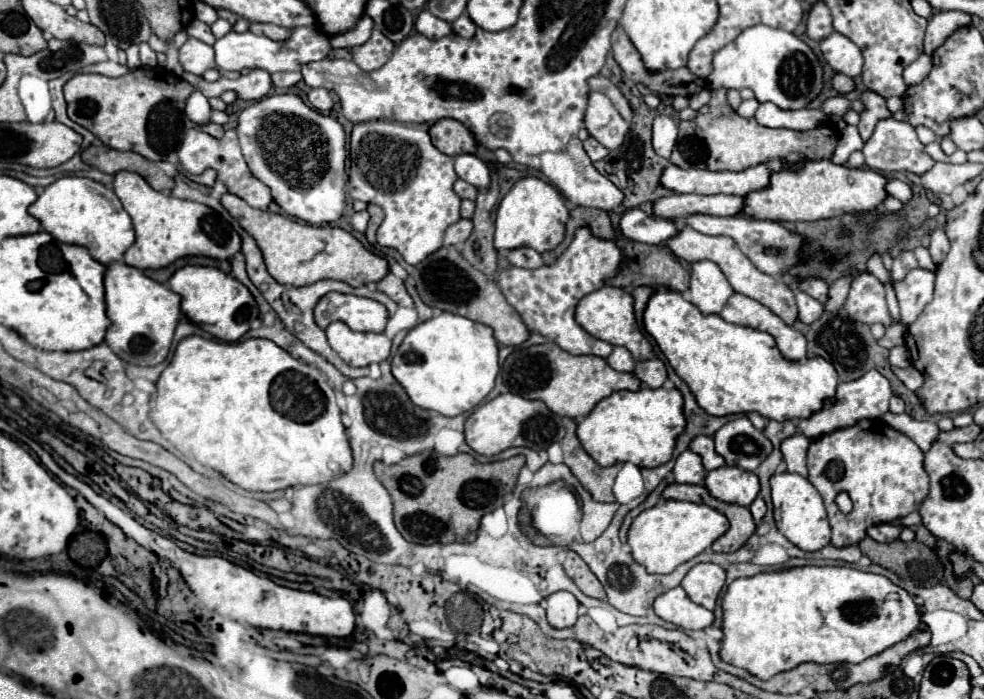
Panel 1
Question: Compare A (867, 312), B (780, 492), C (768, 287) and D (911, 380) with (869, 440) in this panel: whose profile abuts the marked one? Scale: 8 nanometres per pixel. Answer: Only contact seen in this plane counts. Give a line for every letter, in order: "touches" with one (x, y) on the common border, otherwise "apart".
A: apart
B: touches (824, 506)
C: apart
D: apart

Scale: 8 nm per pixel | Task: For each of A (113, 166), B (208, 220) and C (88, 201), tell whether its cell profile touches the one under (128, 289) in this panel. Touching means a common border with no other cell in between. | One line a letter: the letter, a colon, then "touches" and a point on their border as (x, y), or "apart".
A: apart
B: touches (132, 265)
C: touches (114, 261)

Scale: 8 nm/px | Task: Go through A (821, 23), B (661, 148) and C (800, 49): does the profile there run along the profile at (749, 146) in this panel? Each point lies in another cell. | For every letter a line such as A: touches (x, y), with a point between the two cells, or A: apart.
A: apart
B: touches (675, 141)
C: touches (719, 88)

